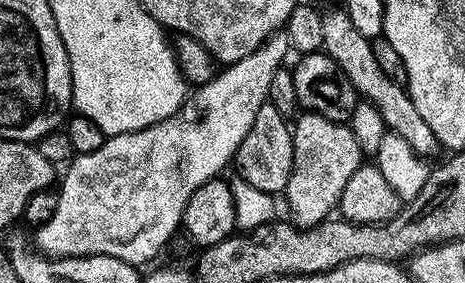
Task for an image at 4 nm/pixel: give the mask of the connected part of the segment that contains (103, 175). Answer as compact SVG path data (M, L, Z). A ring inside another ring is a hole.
M283 33L272 35L264 40L262 46L258 49L254 49L254 53L242 57L242 61L227 64L223 70L214 75L209 83L197 86L195 90L191 92L190 98L185 102L179 113L171 115L168 119L163 119L160 123L150 125L146 129L138 129L130 133L122 133L121 135L113 135L105 138L102 149L94 149L94 153L76 155L72 162L67 164L65 171L68 172L66 172L65 175L63 172L62 178L59 180L58 209L54 212L54 217L50 217L50 221L46 221L46 225L35 228L35 246L39 248L43 254L57 259L65 259L66 257L74 257L75 255L109 255L110 257L118 257L118 261L126 261L133 265L141 265L140 263L150 262L151 259L171 241L172 234L178 231L178 228L181 226L180 218L186 209L186 201L190 201L190 193L194 193L194 189L198 189L198 185L202 185L207 179L217 178L217 176L223 172L220 170L222 170L227 163L229 166L229 164L233 162L238 145L242 145L242 137L246 137L246 133L250 133L250 125L254 125L254 117L258 113L258 109L262 109L262 105L268 102L270 81L273 79L274 73L278 73L278 69L285 66L286 60L284 60L284 58L286 58L287 55L290 55L288 36Z

